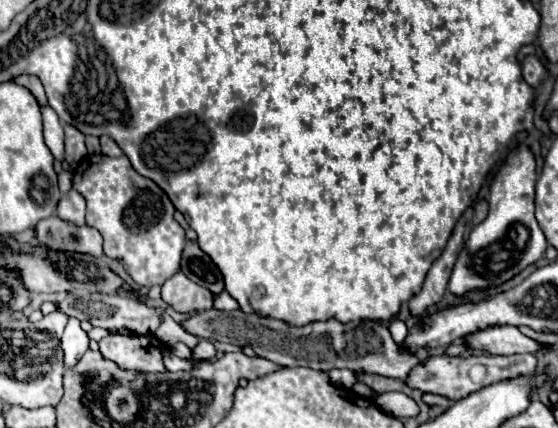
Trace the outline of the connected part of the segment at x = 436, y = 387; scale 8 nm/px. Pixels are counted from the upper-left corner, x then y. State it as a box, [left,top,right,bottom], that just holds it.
[403,354,537,400]

